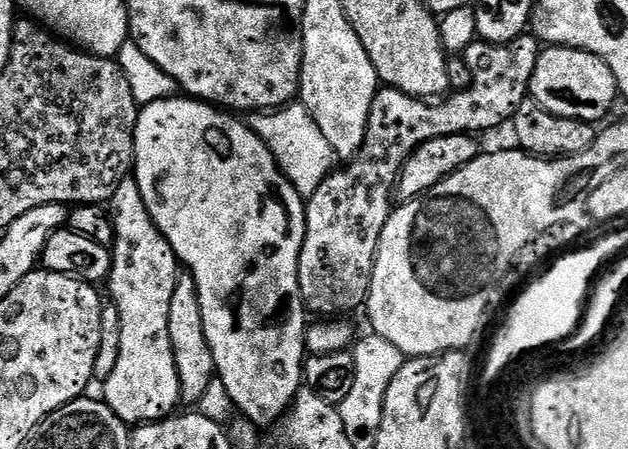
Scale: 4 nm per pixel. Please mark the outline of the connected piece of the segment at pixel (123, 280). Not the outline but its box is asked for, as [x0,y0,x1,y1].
[104,176,182,424]

